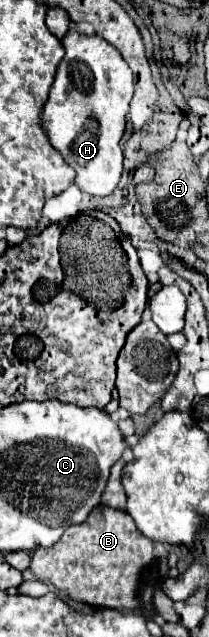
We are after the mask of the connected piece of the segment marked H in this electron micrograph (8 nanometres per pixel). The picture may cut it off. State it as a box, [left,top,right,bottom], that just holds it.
[41,30,133,196]

